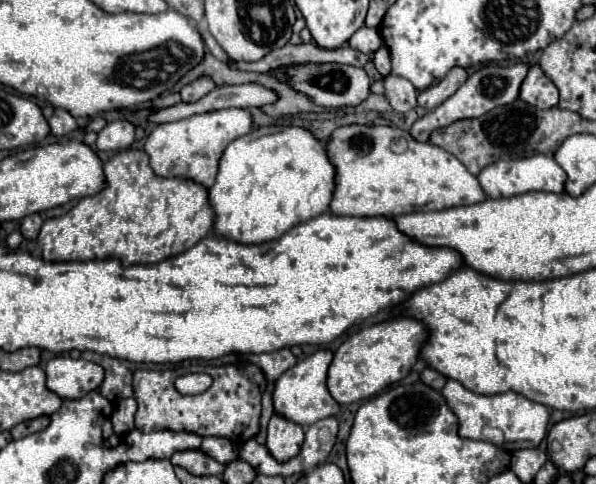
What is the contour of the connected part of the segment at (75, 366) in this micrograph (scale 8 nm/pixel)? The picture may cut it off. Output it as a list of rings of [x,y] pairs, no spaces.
[[[54,357],[46,363],[46,387],[60,399],[78,399],[94,391],[102,379],[104,369],[92,361]]]

